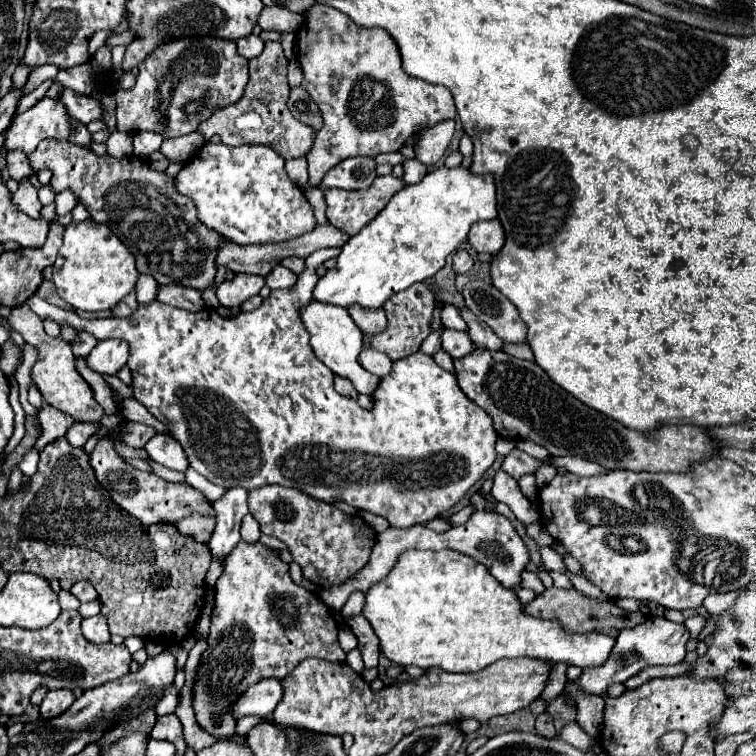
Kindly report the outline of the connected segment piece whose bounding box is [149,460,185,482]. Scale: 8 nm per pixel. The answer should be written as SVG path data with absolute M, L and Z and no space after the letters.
M149 460L149 464L151 464L151 468L153 468L153 472L157 474L157 476L161 476L163 480L169 480L169 482L173 482L175 478L185 478L181 472L173 472L173 470L167 470L167 468L163 468L163 466L159 466L159 464L153 464L151 460Z

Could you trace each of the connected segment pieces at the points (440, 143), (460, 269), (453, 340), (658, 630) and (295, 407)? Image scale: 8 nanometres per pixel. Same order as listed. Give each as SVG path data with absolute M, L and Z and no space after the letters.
M455 120L439 122L431 128L419 132L419 142L415 144L417 160L425 166L435 164L448 148L455 132Z
M457 250L455 256L453 256L453 270L455 270L457 274L463 274L463 272L467 272L471 266L473 266L471 254L469 254L467 250Z
M449 328L443 330L441 344L443 344L443 350L447 350L451 354L451 358L465 358L475 350L475 344L467 332L457 332L457 330L449 330Z
M665 617L647 618L643 624L635 628L621 630L617 636L617 646L613 648L613 654L609 656L609 660L599 668L583 668L583 674L577 680L577 684L583 692L605 694L609 684L625 682L645 666L669 666L669 664L681 662L687 654L686 644L689 639L689 630L683 623L671 622Z
M325 248L325 250L317 250L315 254L309 254L305 258L305 272L297 276L295 286L283 288L283 290L273 290L271 296L263 300L261 308L257 308L253 312L241 312L239 316L233 316L233 318L223 318L223 316L217 314L217 310L207 310L207 308L199 310L199 312L185 312L185 310L179 310L179 308L173 308L173 306L167 306L167 304L161 304L161 302L149 302L149 304L141 304L127 318L109 316L109 318L87 320L87 318L81 318L79 314L75 314L73 310L63 310L45 302L37 294L33 294L26 303L41 320L53 320L59 326L71 326L78 332L88 332L99 341L111 338L125 340L129 344L127 366L131 368L131 374L133 374L133 386L131 388L133 388L135 400L139 400L159 422L169 424L169 430L171 430L173 438L177 442L181 442L181 446L183 446L183 450L189 458L191 468L195 468L209 482L213 482L217 486L223 486L223 488L241 486L245 490L253 490L253 488L259 488L263 484L279 484L279 486L287 486L287 488L297 488L297 490L309 494L311 498L321 500L321 502L331 504L331 502L339 500L339 502L347 502L353 508L379 514L379 516L387 518L393 528L409 528L409 526L415 526L415 524L421 524L421 522L427 522L427 520L433 520L433 518L445 514L451 506L455 506L465 496L465 492L495 462L495 458L497 458L497 452L495 452L497 432L493 428L493 422L491 422L489 414L485 410L481 410L475 402L471 402L461 392L461 388L457 386L455 374L441 370L433 362L433 358L423 354L423 352L415 352L415 354L411 354L403 360L393 362L391 374L385 376L379 382L379 388L373 394L373 410L371 412L363 410L355 400L343 398L335 392L333 372L323 362L319 362L319 358L313 354L313 348L309 346L309 332L305 330L305 326L301 322L301 308L311 302L311 292L313 292L313 286L317 282L317 274L315 274L317 266L321 266L329 258L337 258L337 254L339 254L339 248Z

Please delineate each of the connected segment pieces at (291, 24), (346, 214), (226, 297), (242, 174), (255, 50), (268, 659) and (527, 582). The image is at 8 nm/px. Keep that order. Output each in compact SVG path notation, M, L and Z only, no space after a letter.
M265 6L259 16L259 26L263 30L277 30L277 32L297 32L301 28L303 16L289 12L281 6Z
M379 176L369 190L325 190L329 222L349 236L367 226L397 194L405 182L395 176Z
M235 274L235 280L223 282L217 288L217 298L227 308L239 308L245 300L249 300L251 296L257 296L263 286L265 286L263 276Z
M207 142L179 170L175 190L193 200L201 224L235 244L285 242L317 226L303 190L289 180L285 160L269 146L245 144L231 148L221 142Z
M247 36L247 38L241 38L239 42L237 42L237 48L239 48L239 54L243 56L243 58L257 58L257 54L261 54L261 50L263 50L263 40L259 38L259 36Z
M239 542L233 554L225 558L223 574L215 584L215 606L211 614L211 634L209 648L201 656L197 682L193 688L193 708L197 722L209 734L233 736L235 720L231 718L231 706L247 686L259 682L261 678L285 678L301 660L315 656L331 662L345 660L345 652L337 642L337 624L331 618L329 608L319 602L311 592L297 586L289 576L289 564L279 558L277 550L263 546L261 542Z
M523 572L523 588L529 588L529 590L541 590L541 594L545 592L545 586L541 582L541 578L535 574L535 572Z

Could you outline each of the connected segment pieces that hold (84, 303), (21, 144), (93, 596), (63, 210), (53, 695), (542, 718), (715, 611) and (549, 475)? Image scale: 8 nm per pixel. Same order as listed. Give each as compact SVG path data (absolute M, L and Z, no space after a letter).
M85 220L71 222L65 228L63 246L57 262L53 264L53 282L57 286L57 294L75 310L99 312L113 308L135 288L137 278L139 272L135 268L135 258L105 224Z
M41 98L31 110L17 114L11 126L5 130L5 148L23 150L31 154L45 138L67 140L69 114L59 100Z
M77 582L73 588L71 588L71 594L81 602L81 604L85 604L85 602L93 602L93 600L97 600L97 590L89 584L89 582Z
M63 190L61 194L55 196L57 216L65 216L65 214L69 214L77 204L79 204L79 202L77 202L77 198L75 198L75 194L73 194L71 190Z
M63 688L63 690L49 690L45 700L41 702L41 716L43 718L55 718L59 716L61 712L65 712L71 704L75 702L75 696L69 688Z
M539 714L539 716L537 716L535 722L535 734L541 734L541 736L545 736L545 738L557 738L553 720L551 720L547 714Z
M735 590L735 592L727 592L727 593L717 593L713 592L713 594L709 594L705 600L703 600L703 606L707 608L707 612L711 614L711 616L721 616L723 612L727 612L731 606L735 606L735 600L743 594L745 590Z
M543 466L541 470L537 470L535 472L535 480L537 480L537 486L545 486L545 484L549 484L551 480L553 480L553 476L557 474L557 470L555 468L549 468L549 466Z

